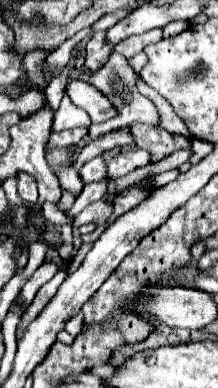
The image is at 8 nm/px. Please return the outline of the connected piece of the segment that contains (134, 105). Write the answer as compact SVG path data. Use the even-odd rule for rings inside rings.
M117 52L111 54L109 62L103 68L99 68L99 70L93 72L93 76L89 78L89 82L91 84L99 84L99 92L103 92L109 100L115 100L115 108L119 112L117 118L111 118L111 120L107 120L103 124L91 124L88 127L88 136L91 139L94 140L99 138L101 134L107 134L111 130L117 130L117 128L123 128L123 126L131 126L131 124L137 124L138 122L153 126L159 125L160 120L156 106L149 98L145 98L145 96L141 96L137 92L137 88L135 88L135 72L129 68L127 60L123 56L119 56Z

